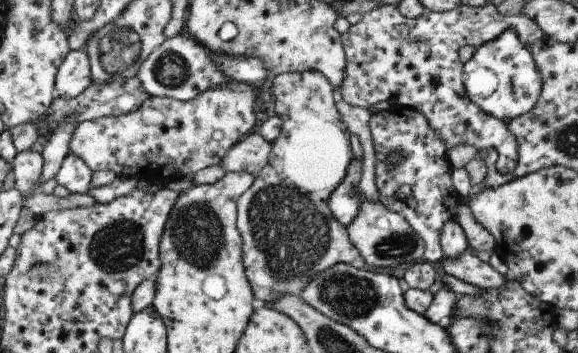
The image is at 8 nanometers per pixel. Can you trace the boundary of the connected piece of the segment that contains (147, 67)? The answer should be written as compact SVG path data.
M189 34L169 38L158 49L146 52L138 64L136 77L151 97L169 97L178 101L194 100L210 88L233 81L214 62L214 52L198 44Z

